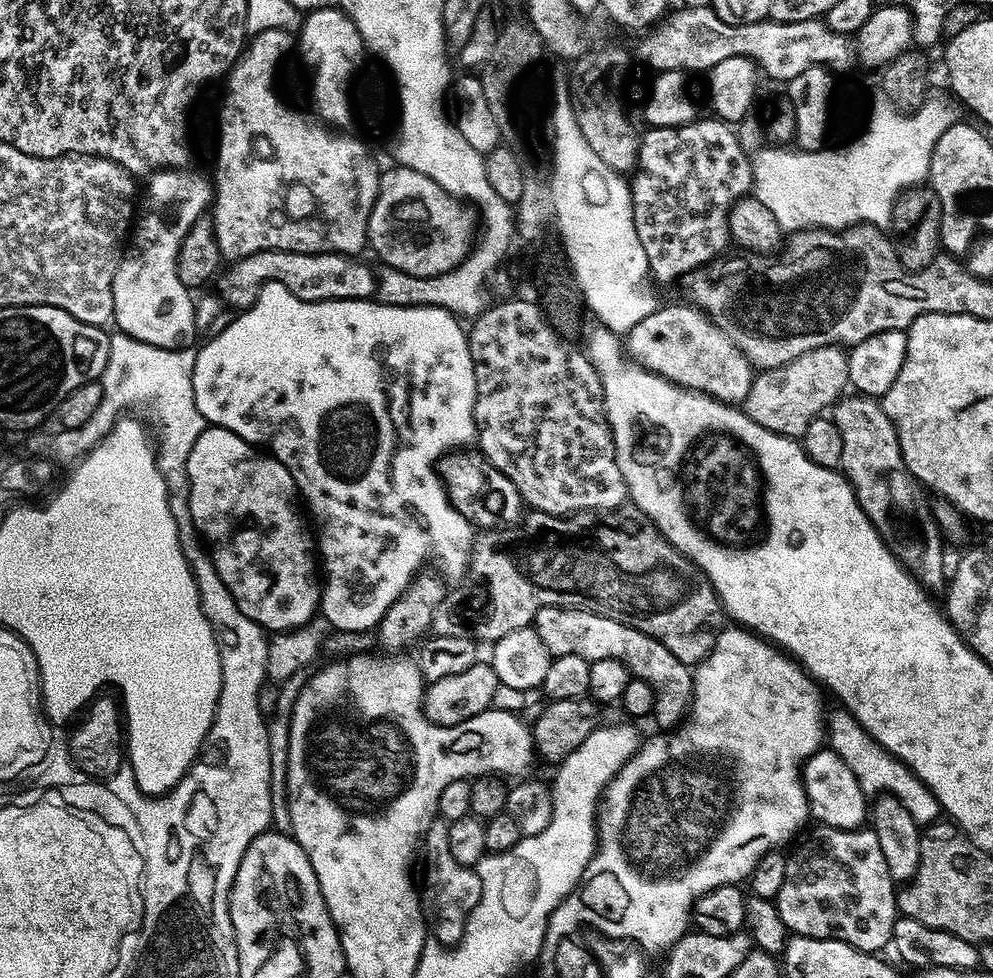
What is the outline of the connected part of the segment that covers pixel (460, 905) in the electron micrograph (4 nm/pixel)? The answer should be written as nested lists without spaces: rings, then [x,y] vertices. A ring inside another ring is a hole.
[[[439,818],[433,820],[422,841],[422,903],[430,921],[431,935],[445,946],[457,944],[461,940],[468,925],[468,916],[482,898],[482,882],[475,867],[462,865],[450,850],[448,827],[449,825]]]

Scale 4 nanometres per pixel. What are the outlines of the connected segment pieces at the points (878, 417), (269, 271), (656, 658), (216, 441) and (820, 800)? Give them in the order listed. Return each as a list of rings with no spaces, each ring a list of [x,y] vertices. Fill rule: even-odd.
[[[851,395],[837,400],[830,412],[831,419],[838,426],[838,434],[842,434],[840,468],[848,477],[848,483],[855,488],[866,518],[870,518],[874,530],[878,530],[894,558],[898,558],[900,565],[929,593],[943,593],[946,588],[945,537],[933,509],[928,509],[929,497],[904,466],[898,434],[890,418],[886,418],[883,403],[871,396]]]
[[[266,250],[258,254],[250,254],[246,258],[229,263],[219,277],[220,289],[218,295],[225,305],[235,310],[249,308],[256,301],[264,284],[272,280],[282,282],[303,300],[371,300],[378,292],[378,276],[366,261],[359,255],[342,252],[283,252],[282,250]]]
[[[543,608],[534,617],[534,627],[538,638],[546,642],[546,650],[551,656],[580,655],[589,662],[593,660],[617,660],[626,665],[635,679],[646,682],[656,695],[654,721],[657,729],[672,730],[687,717],[692,702],[693,669],[678,662],[662,642],[634,630],[614,618],[599,616],[586,610],[573,608]]]
[[[205,427],[204,433],[200,435],[198,442],[194,442],[194,446],[188,455],[188,505],[197,532],[207,541],[206,547],[212,557],[214,566],[218,570],[218,578],[222,578],[222,582],[226,582],[226,590],[230,590],[234,602],[238,602],[238,610],[242,610],[242,614],[246,614],[246,618],[250,618],[259,628],[263,628],[265,633],[291,633],[293,630],[304,627],[317,615],[322,591],[322,584],[318,579],[318,552],[314,547],[313,533],[310,528],[310,533],[308,533],[308,528],[304,525],[299,510],[296,509],[298,489],[290,470],[285,464],[278,462],[275,456],[271,454],[259,456],[256,452],[259,451],[253,445],[247,444],[241,436],[234,434],[229,428]]]
[[[828,746],[821,747],[809,760],[803,761],[802,779],[808,799],[808,810],[813,821],[816,820],[826,828],[842,830],[865,827],[870,816],[869,797],[862,790],[856,772],[850,770],[848,761],[839,751],[836,752]]]

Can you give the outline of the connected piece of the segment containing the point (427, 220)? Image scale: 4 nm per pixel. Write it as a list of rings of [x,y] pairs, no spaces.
[[[399,166],[393,167],[393,172],[385,171],[380,178],[380,193],[372,207],[372,213],[368,219],[368,244],[373,248],[378,255],[384,259],[383,263],[390,268],[397,268],[406,274],[414,274],[418,278],[426,278],[427,276],[441,276],[450,270],[454,270],[460,263],[468,256],[472,250],[474,237],[472,235],[476,232],[476,224],[478,225],[478,216],[475,211],[465,201],[457,200],[452,193],[446,191],[444,187],[436,182],[434,178],[430,178],[426,174],[422,174],[413,168],[401,168]]]

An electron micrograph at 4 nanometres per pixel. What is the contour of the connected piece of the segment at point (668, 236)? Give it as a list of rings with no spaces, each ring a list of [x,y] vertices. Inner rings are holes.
[[[701,118],[677,128],[649,127],[640,142],[640,163],[630,180],[634,224],[642,241],[642,250],[646,250],[651,279],[662,284],[672,284],[679,276],[680,279],[687,277],[695,268],[703,268],[729,251],[732,235],[728,211],[737,200],[753,191],[753,157],[742,148],[733,125],[725,124],[719,118],[711,119]]]

